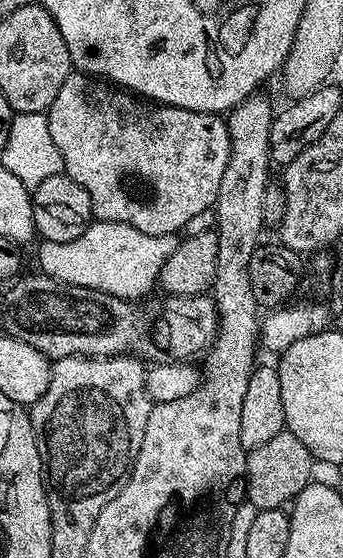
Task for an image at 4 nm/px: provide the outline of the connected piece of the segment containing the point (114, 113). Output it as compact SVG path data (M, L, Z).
M78 70L63 81L47 114L51 138L63 157L64 174L87 189L98 220L126 223L148 235L177 235L180 227L216 204L219 181L223 181L223 169L227 169L227 157L231 157L229 124L220 114L166 107Z

